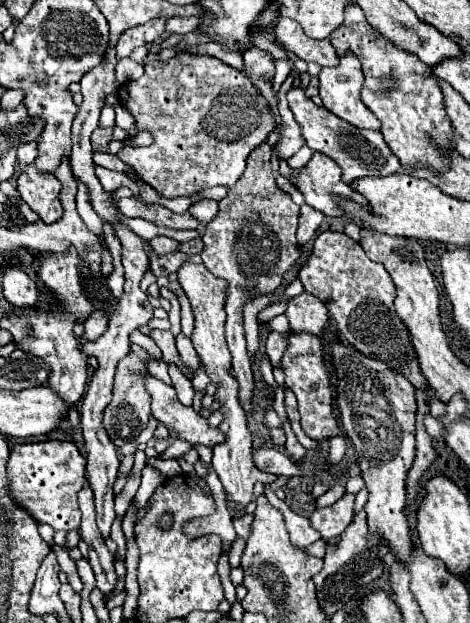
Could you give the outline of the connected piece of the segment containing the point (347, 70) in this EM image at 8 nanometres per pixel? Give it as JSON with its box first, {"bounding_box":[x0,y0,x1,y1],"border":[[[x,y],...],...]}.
{"bounding_box":[319,51,379,129],"border":[[[347,51],[347,55],[339,57],[337,67],[323,67],[319,71],[319,97],[323,99],[323,105],[335,113],[337,117],[349,121],[355,127],[367,127],[367,129],[379,129],[379,119],[367,111],[367,107],[361,101],[361,87],[363,87],[363,73],[361,73],[361,63]]]}

